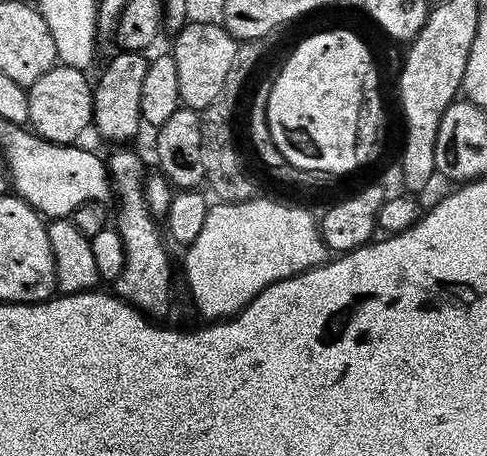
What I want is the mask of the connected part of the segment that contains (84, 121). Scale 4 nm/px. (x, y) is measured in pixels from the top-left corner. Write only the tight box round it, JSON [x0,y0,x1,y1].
[27,65,93,144]

